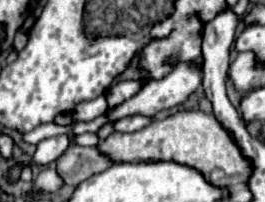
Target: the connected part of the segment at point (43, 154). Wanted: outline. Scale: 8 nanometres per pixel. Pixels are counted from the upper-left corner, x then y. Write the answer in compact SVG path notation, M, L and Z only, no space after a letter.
M53 136L53 138L45 138L35 146L35 152L31 156L31 162L37 166L47 166L51 162L55 162L69 146L69 136Z

